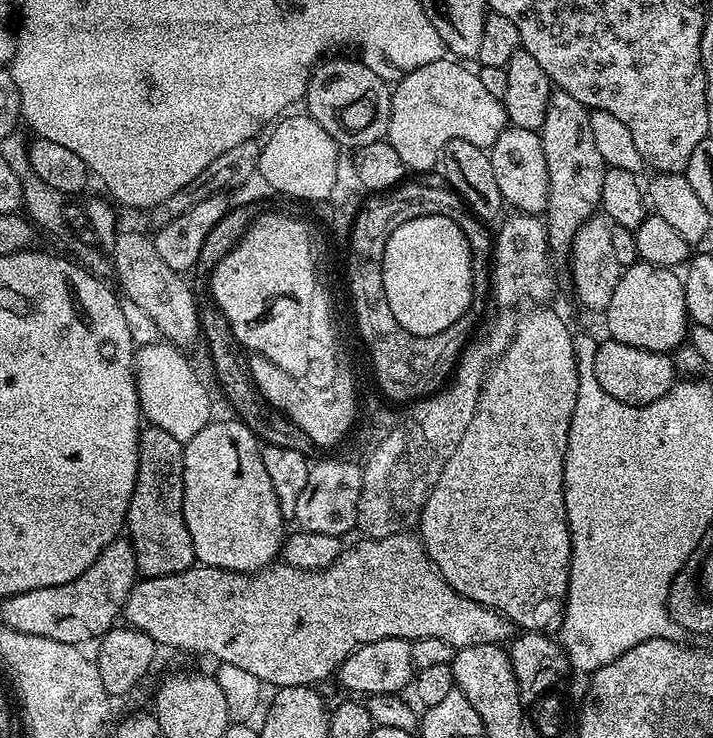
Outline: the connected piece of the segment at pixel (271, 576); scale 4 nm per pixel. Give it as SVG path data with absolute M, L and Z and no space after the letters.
M403 530L396 532L392 536L378 537L376 539L361 539L361 544L356 544L353 548L345 547L339 558L325 568L323 572L314 570L302 570L283 562L273 563L271 566L260 569L259 572L228 572L224 568L205 568L203 566L193 566L185 572L170 574L169 576L159 576L158 578L140 578L133 586L132 592L126 598L122 620L129 628L137 628L150 638L158 646L164 644L168 648L178 648L182 652L197 652L198 655L213 656L220 664L239 666L241 670L247 670L249 674L254 674L254 678L260 680L261 685L272 684L273 689L289 688L290 686L309 686L319 685L319 680L324 680L328 675L335 673L340 667L340 663L347 658L351 652L358 650L363 644L378 642L382 638L402 638L403 640L417 640L418 638L438 638L442 642L450 642L453 650L465 648L466 646L486 646L487 644L507 645L514 636L514 625L501 614L495 612L493 608L488 608L484 604L474 602L462 594L458 594L447 584L436 565L428 559L428 552L421 544L419 535L411 531Z

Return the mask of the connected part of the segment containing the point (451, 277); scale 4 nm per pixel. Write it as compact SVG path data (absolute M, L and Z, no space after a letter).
M414 216L393 227L385 242L383 275L389 310L408 333L444 334L471 306L472 251L466 242L466 234L445 216Z

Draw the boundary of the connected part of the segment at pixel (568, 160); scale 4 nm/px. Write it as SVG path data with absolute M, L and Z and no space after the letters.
M556 90L548 103L546 122L538 130L548 171L548 247L555 255L557 252L564 257L569 255L572 239L578 234L578 230L600 208L602 178L606 165L594 143L588 114L589 109L582 102L578 102L578 98Z

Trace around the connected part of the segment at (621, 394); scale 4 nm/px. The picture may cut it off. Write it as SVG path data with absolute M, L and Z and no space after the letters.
M611 338L605 341L605 344L604 341L597 343L592 361L594 375L610 398L618 398L618 402L626 406L641 408L650 402L658 402L658 398L662 398L662 394L666 394L677 383L678 369L671 355L642 350L638 346L626 346L626 342Z

